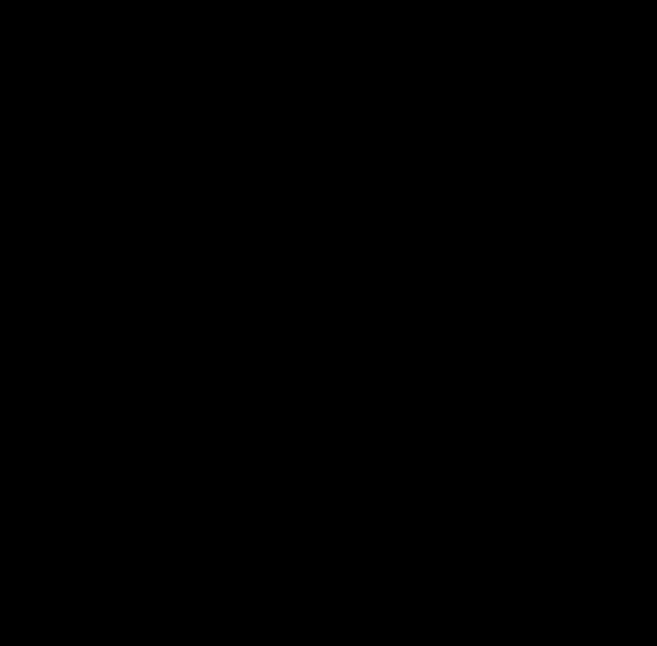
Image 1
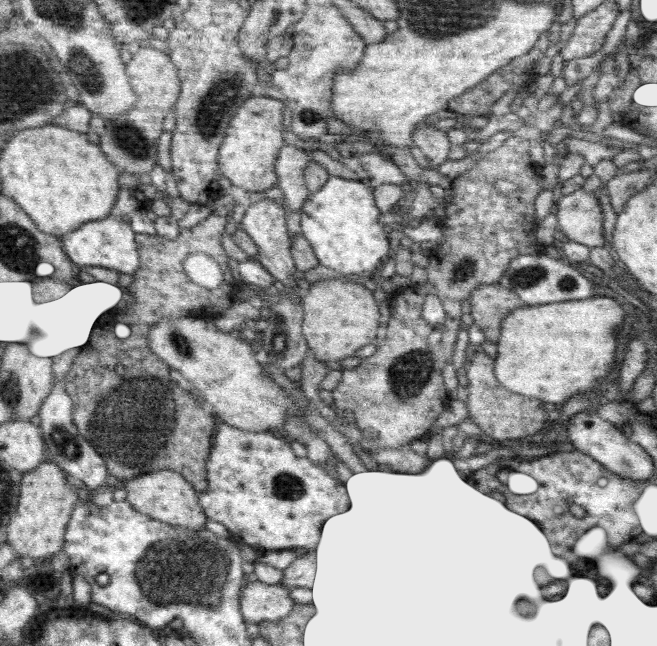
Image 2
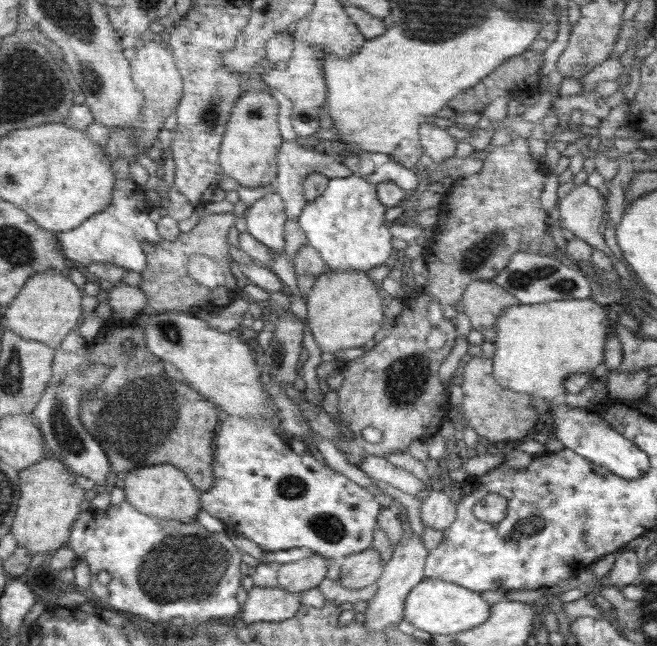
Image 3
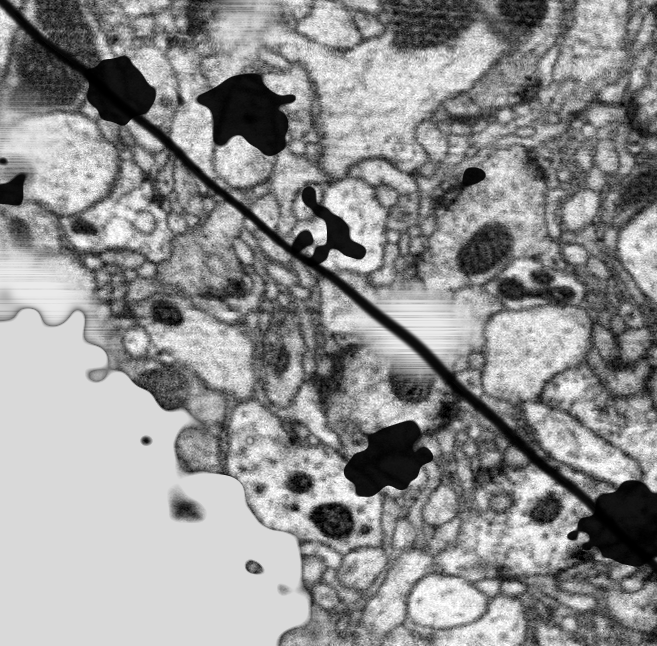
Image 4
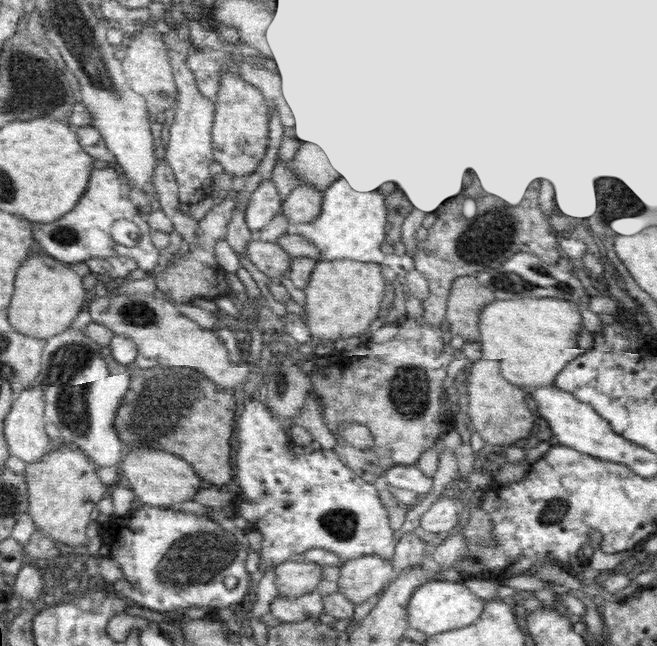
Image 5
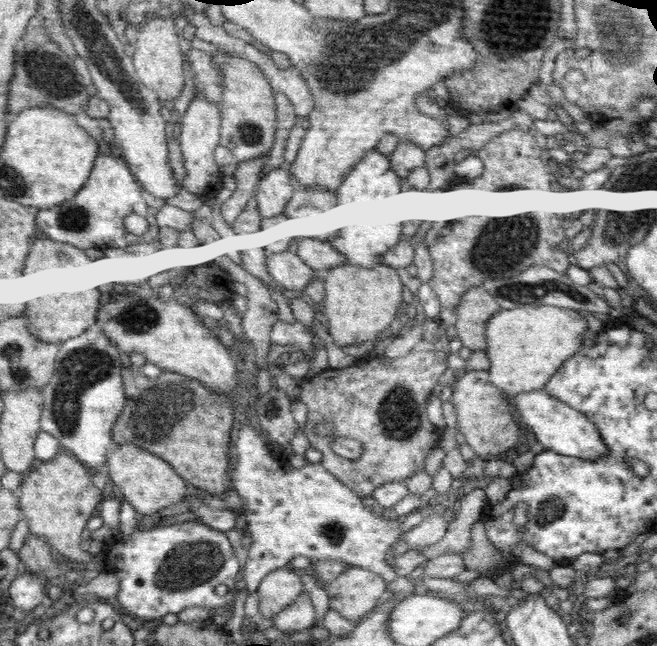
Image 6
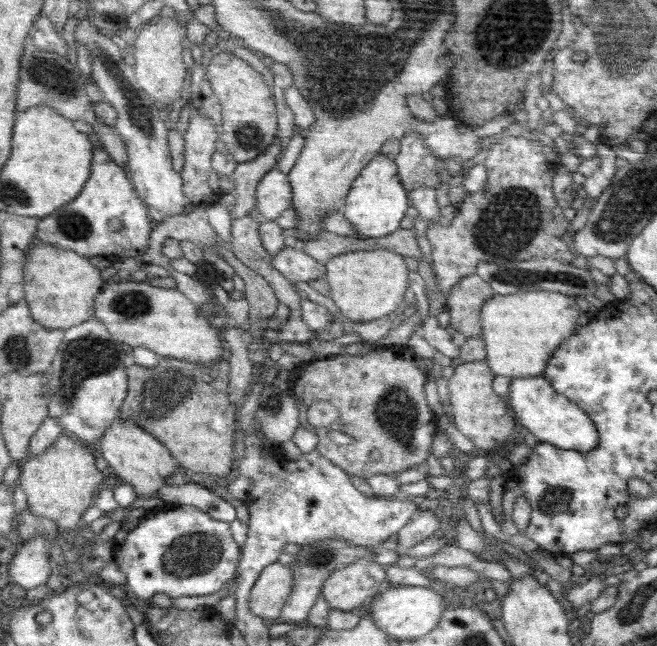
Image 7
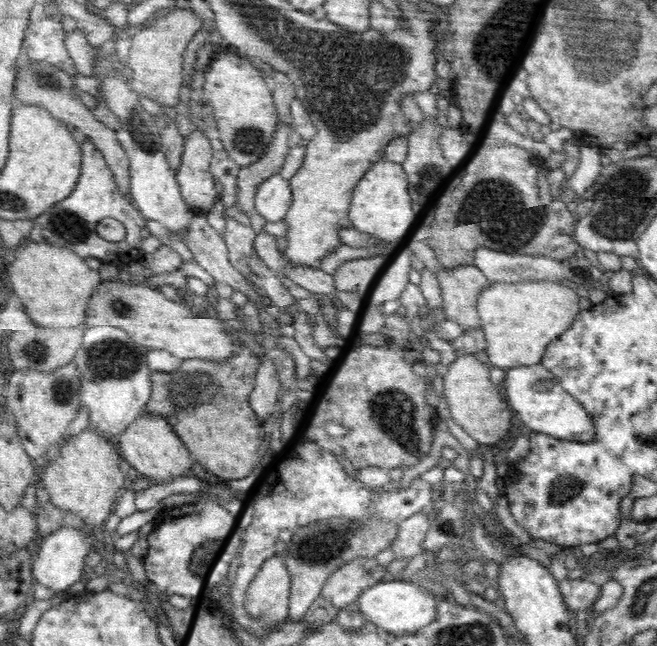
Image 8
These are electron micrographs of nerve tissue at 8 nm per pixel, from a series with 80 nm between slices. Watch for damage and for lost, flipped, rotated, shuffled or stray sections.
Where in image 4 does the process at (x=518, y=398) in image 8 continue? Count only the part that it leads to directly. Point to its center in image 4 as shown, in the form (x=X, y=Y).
(x=561, y=436)

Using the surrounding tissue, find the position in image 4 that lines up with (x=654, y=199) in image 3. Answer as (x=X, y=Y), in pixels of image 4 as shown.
(x=650, y=203)

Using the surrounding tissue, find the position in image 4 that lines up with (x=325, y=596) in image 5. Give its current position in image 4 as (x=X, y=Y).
(x=320, y=592)

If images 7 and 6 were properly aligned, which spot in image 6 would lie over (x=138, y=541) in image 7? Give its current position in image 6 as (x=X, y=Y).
(x=139, y=553)

